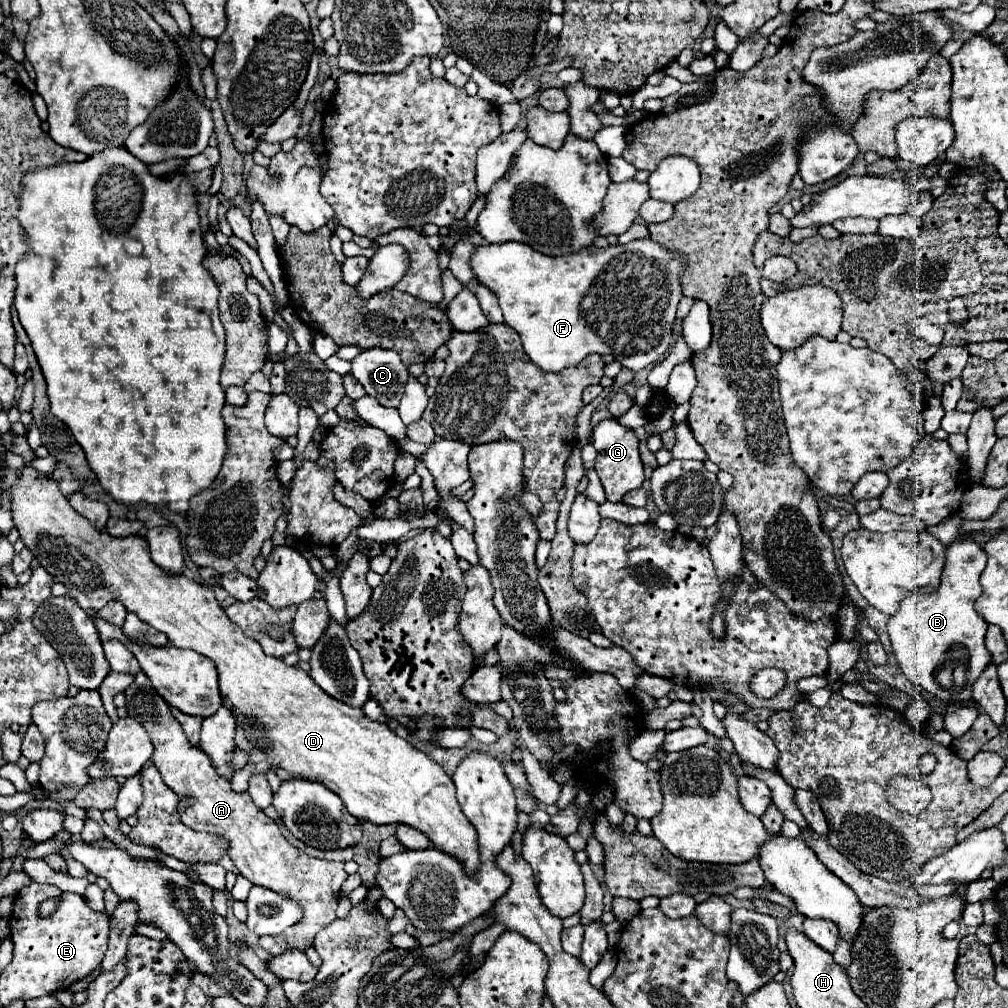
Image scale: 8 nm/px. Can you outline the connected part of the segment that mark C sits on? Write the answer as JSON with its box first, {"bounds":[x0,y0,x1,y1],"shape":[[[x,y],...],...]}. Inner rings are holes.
{"bounds":[353,348,409,408],"shape":[[[369,348],[353,360],[353,376],[379,404],[397,408],[409,372],[395,350]]]}

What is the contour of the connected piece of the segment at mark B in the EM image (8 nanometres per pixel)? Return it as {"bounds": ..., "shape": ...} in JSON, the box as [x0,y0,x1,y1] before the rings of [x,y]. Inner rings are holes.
{"bounds":[887,538,991,702],"shape":[[[971,538],[953,542],[947,548],[947,562],[943,568],[941,586],[933,594],[903,600],[899,612],[887,622],[897,664],[903,668],[911,682],[919,684],[923,690],[937,696],[939,700],[969,702],[973,698],[973,682],[991,664],[991,654],[985,648],[987,622],[975,608],[977,598],[983,594],[979,576],[985,568],[985,560],[985,552]],[[953,648],[961,650],[961,654],[955,654],[955,664],[951,672],[953,686],[943,686],[937,682],[937,676],[947,658],[947,652]]]}

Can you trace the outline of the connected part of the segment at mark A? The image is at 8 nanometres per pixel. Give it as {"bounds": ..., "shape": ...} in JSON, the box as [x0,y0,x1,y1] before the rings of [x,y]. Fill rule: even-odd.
{"bounds":[125,684,347,956],"shape":[[[131,684],[125,688],[125,696],[127,696],[125,708],[129,716],[135,718],[153,740],[155,746],[151,756],[153,764],[157,766],[163,782],[181,798],[179,812],[183,824],[191,826],[191,830],[227,836],[227,840],[231,840],[229,858],[233,860],[241,876],[245,876],[255,886],[283,892],[299,900],[299,904],[303,906],[305,918],[275,938],[261,938],[259,940],[261,948],[265,948],[271,956],[279,956],[287,950],[303,952],[309,946],[313,946],[315,934],[323,930],[327,924],[331,924],[331,920],[335,920],[339,890],[347,878],[343,862],[327,862],[311,858],[303,854],[299,848],[291,846],[279,832],[279,826],[253,804],[247,792],[235,794],[229,782],[219,778],[215,768],[211,768],[211,760],[203,756],[203,750],[189,746],[187,738],[183,736],[181,724],[171,714],[167,702],[151,686]]]}

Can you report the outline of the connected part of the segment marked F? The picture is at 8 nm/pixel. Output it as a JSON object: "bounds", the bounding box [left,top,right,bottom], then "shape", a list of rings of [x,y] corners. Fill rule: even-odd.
{"bounds":[471,240,685,372],"shape":[[[635,240],[625,246],[589,248],[567,256],[545,256],[521,242],[479,244],[471,254],[471,270],[479,284],[487,286],[499,300],[505,324],[511,326],[523,342],[527,356],[545,372],[559,372],[579,364],[589,354],[613,354],[615,360],[639,372],[659,362],[673,344],[673,322],[681,294],[679,274],[685,260],[681,254],[667,252],[649,240]],[[603,272],[603,286],[595,286]]]}

